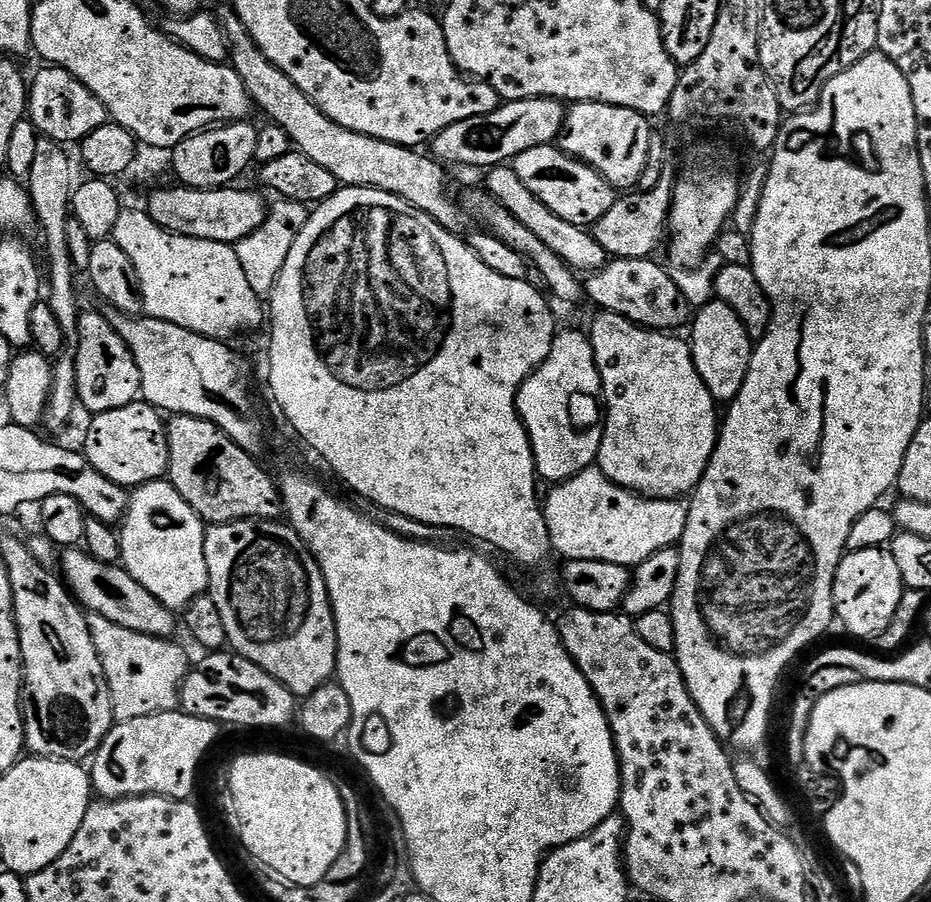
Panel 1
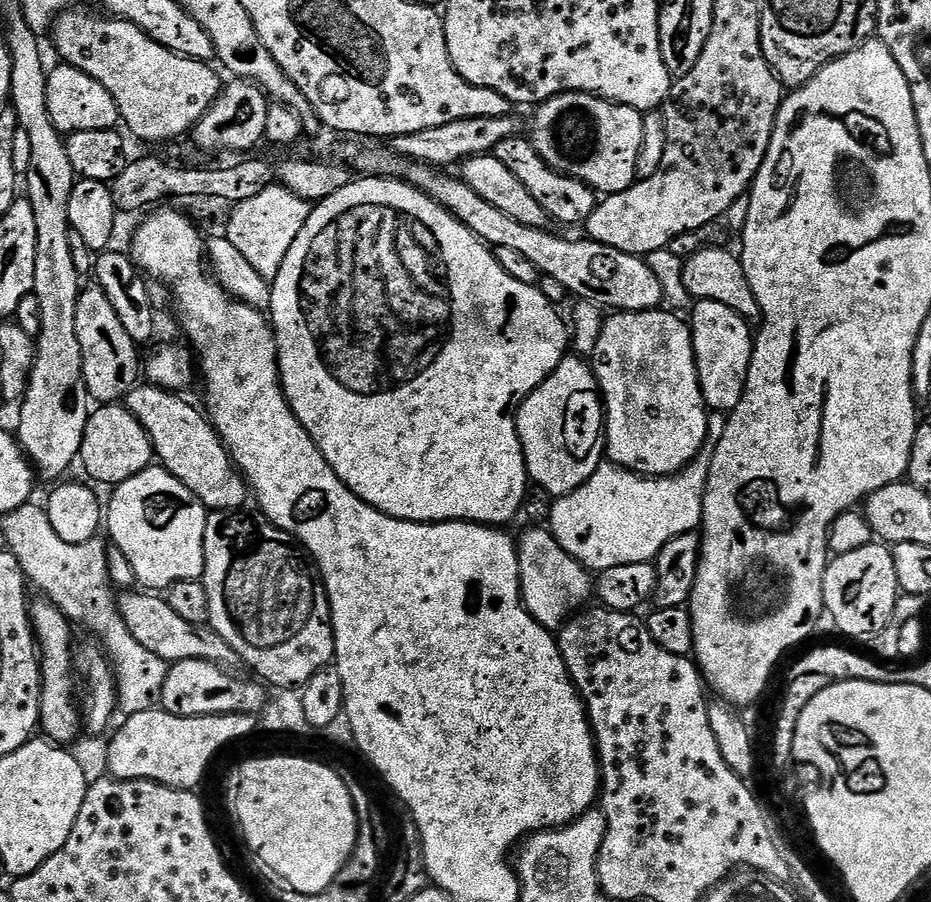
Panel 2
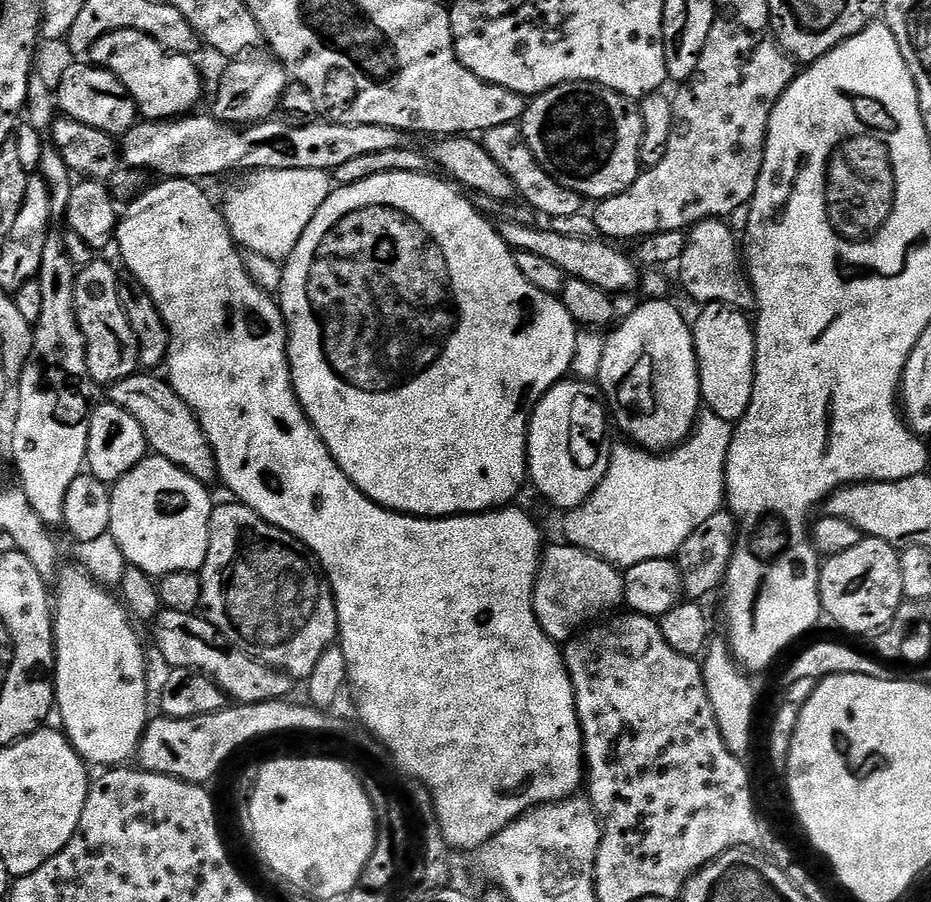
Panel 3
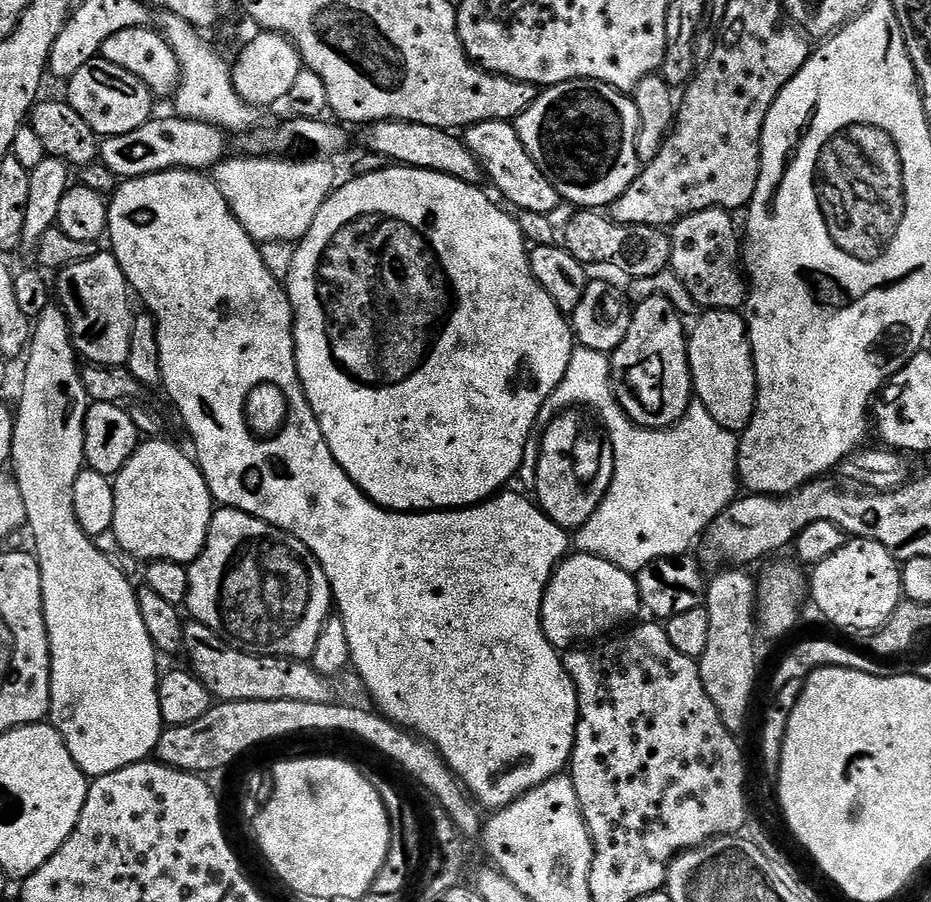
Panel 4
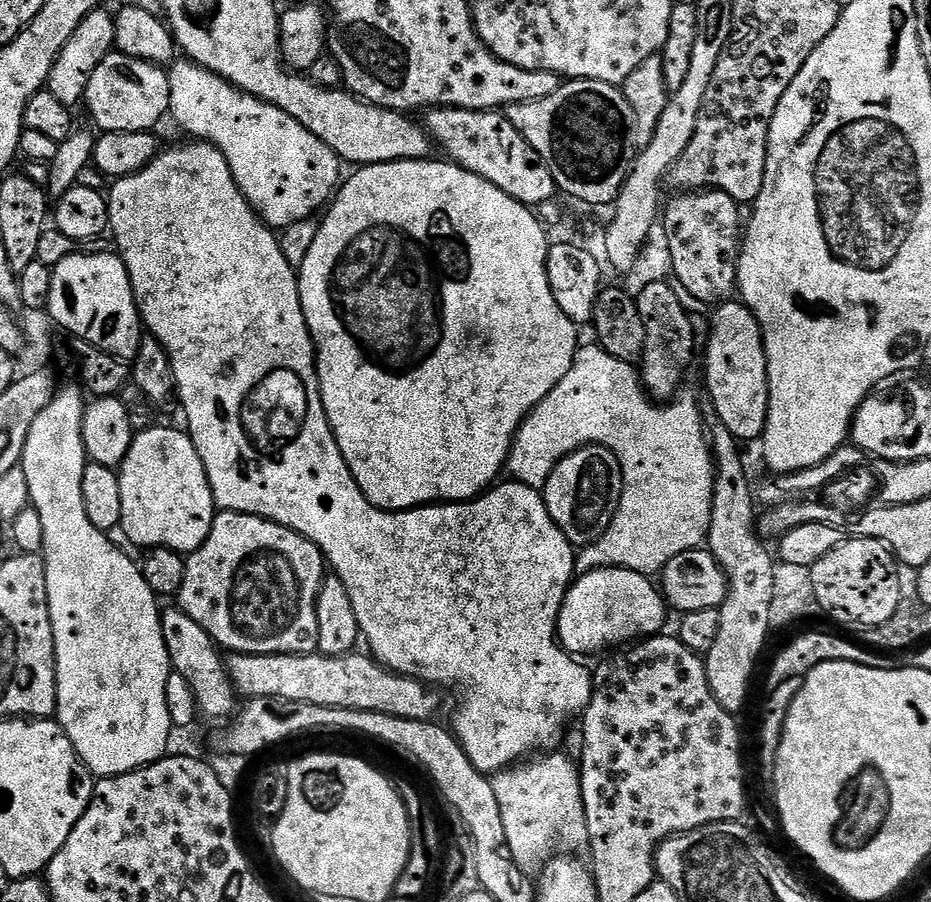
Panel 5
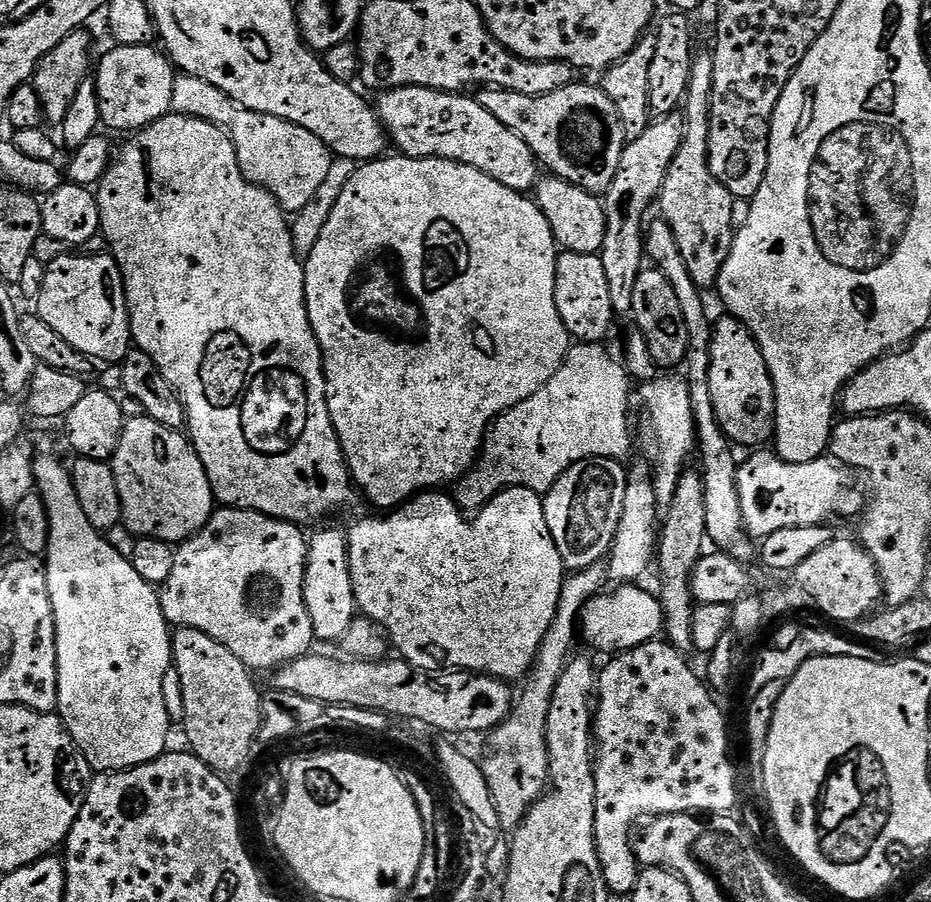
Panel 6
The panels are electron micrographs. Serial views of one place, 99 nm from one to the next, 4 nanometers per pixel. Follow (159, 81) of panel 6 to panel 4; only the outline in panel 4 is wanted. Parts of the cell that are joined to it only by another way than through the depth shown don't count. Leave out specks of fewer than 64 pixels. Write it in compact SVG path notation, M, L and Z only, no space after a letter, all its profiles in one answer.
M97 58L82 66L82 70L67 81L66 88L66 103L74 106L74 110L90 122L96 135L101 138L130 134L130 130L138 130L138 126L153 119L154 97L151 90L134 74L130 74L130 70L122 70L122 66L114 66L114 62L109 60Z

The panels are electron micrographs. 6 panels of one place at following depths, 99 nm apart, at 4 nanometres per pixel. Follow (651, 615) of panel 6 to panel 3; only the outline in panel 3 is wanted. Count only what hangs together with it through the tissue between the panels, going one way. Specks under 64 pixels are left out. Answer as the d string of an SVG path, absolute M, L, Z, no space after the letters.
M581 548L543 549L540 573L536 575L536 589L532 595L532 608L542 630L551 640L567 642L585 626L597 619L599 612L621 607L624 598L624 578L621 569L607 564L592 552Z

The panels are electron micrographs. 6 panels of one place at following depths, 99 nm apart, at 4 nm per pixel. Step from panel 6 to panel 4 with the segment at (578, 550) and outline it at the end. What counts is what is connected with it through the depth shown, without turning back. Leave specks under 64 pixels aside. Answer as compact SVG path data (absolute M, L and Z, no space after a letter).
M565 410L551 417L536 460L535 499L544 513L565 530L582 527L601 511L614 474L612 443L599 431L584 432L588 424L579 414L576 410Z

